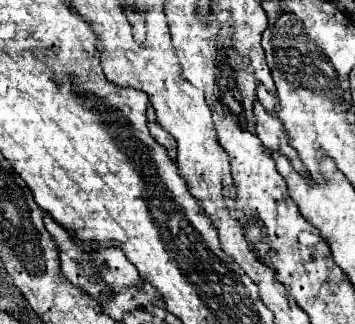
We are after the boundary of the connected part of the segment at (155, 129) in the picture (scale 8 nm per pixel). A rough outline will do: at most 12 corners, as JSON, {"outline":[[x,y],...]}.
{"outline":[[149,122],[151,136],[177,156],[177,142],[157,122]]}

